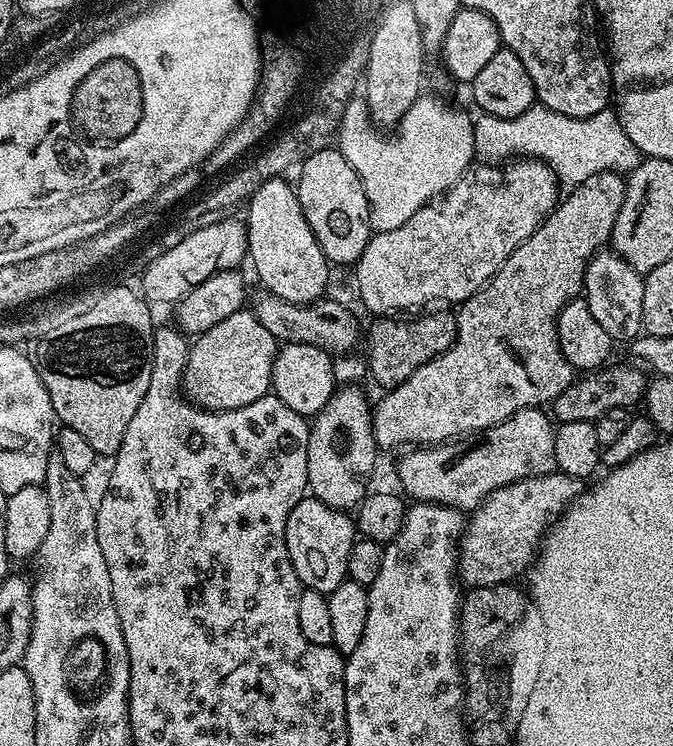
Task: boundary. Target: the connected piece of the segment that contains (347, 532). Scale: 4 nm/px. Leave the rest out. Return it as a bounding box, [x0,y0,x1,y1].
[286,498,357,592]

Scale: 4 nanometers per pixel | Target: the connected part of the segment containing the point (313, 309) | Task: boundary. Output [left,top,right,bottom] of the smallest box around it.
[254,294,362,354]

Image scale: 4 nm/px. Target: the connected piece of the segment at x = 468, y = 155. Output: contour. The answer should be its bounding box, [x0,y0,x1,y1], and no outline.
[336,94,476,233]

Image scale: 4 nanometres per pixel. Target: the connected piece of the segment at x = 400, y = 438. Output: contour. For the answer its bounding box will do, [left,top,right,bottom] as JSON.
[372,172,625,450]

